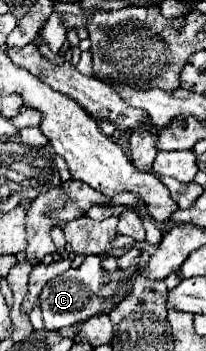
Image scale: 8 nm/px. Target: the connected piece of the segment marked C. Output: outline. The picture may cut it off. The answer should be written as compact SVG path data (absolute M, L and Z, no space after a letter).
M87 256L79 268L71 268L65 274L47 282L41 292L41 310L43 310L45 328L61 330L65 326L79 324L81 320L87 320L99 312L109 312L111 300L99 298L99 288L103 286L103 278L105 278L105 268L101 266L101 258Z

